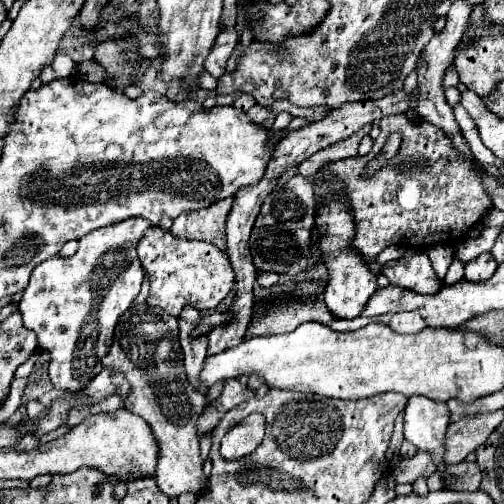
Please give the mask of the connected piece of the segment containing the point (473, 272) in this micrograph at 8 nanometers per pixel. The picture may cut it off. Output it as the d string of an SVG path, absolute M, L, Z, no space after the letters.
M490 252L480 254L478 258L474 258L466 264L466 280L472 280L472 282L488 280L496 272L496 268L498 268L498 264Z

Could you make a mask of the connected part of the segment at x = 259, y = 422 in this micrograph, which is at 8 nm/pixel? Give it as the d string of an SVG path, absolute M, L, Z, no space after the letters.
M250 414L240 424L236 424L222 438L220 454L224 460L240 460L256 450L264 436L264 418L260 414Z

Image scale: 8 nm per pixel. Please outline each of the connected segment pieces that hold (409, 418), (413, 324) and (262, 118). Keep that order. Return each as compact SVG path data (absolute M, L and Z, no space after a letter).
M410 396L404 408L404 438L412 442L418 450L428 450L436 454L438 472L442 474L446 466L440 466L440 450L444 450L444 430L450 424L450 412L444 402L434 402L424 396Z
M402 312L402 314L394 314L388 326L396 332L412 334L412 332L420 332L426 326L426 320L416 312Z
M254 104L246 114L248 114L248 118L252 118L252 122L256 122L260 126L272 126L274 116L276 116L270 108L264 108L264 106L258 106L258 104Z

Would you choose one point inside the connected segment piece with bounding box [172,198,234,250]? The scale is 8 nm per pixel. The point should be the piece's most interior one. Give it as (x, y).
(209, 224)

